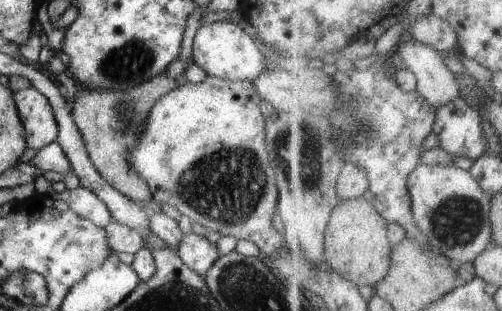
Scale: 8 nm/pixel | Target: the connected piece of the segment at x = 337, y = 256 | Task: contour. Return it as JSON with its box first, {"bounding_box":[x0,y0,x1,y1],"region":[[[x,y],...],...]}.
{"bounding_box":[327,197,394,288],"region":[[[365,197],[344,200],[334,209],[327,228],[327,260],[341,275],[357,285],[377,288],[389,274],[393,265],[394,244],[390,236],[391,222],[379,211],[375,203]]]}

